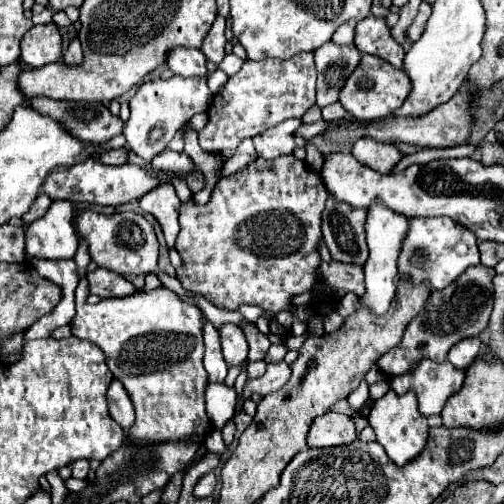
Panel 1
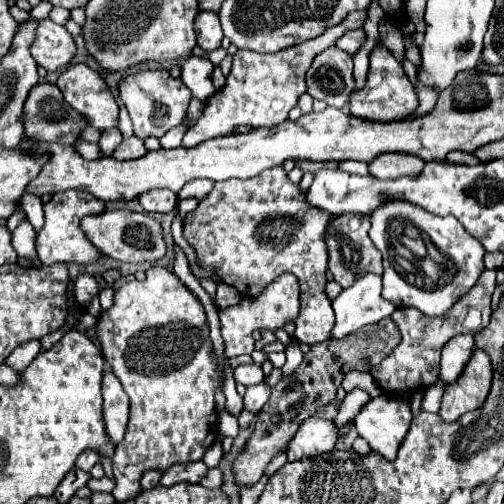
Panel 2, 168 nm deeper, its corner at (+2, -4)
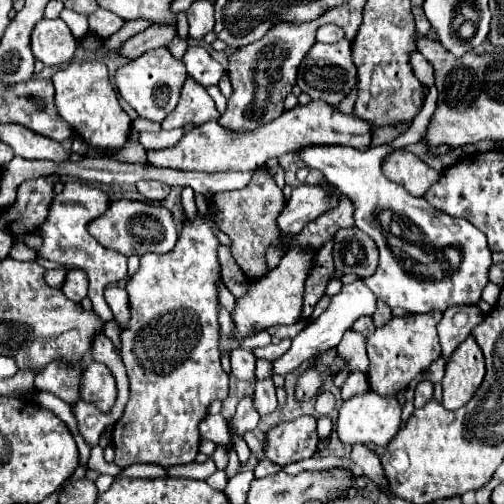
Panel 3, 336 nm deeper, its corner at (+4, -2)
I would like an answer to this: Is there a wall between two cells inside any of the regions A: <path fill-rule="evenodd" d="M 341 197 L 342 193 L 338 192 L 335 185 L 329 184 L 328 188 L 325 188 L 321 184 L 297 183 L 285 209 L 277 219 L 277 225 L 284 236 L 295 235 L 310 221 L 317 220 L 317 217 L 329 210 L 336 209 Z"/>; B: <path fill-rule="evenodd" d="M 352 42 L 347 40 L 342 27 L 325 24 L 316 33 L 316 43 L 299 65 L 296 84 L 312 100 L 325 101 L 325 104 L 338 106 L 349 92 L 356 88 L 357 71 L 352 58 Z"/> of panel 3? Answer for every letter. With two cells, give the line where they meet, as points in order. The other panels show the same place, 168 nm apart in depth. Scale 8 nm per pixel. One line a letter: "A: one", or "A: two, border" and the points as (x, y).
A: one
B: two, border (345, 38), (343, 37), (330, 43), (316, 42)

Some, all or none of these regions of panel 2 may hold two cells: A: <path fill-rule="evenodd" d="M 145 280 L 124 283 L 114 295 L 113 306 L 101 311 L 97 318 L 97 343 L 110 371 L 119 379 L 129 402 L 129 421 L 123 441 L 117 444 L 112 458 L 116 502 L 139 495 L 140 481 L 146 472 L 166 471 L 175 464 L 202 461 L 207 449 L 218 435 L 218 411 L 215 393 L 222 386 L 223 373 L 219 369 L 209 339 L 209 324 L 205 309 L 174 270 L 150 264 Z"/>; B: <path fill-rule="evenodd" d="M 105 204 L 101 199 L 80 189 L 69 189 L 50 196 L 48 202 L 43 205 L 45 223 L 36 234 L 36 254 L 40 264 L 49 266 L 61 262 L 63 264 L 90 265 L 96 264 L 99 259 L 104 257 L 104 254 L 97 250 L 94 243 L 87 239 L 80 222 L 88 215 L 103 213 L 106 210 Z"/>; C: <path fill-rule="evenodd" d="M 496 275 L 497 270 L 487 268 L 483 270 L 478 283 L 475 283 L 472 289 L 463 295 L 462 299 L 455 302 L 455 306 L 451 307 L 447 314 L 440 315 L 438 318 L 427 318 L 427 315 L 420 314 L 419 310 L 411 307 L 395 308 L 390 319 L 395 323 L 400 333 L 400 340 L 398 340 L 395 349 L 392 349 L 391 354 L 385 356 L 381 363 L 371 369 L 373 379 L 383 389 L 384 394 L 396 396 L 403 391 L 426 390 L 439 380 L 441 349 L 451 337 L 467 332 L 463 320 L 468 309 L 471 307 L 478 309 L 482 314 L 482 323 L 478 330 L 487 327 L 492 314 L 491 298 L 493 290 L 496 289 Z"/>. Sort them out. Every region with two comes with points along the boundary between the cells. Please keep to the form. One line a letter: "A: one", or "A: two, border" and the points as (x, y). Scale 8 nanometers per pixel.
A: one
B: one
C: one

